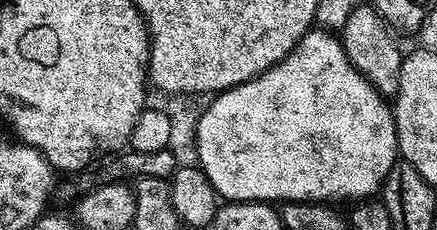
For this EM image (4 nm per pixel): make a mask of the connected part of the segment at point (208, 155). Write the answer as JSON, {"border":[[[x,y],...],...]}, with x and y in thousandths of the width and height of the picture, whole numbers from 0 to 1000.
{"border":[[[707,126],[645,270],[629,274],[613,309],[584,326],[579,343],[554,370],[501,400],[483,435],[487,448],[460,478],[449,570],[453,717],[467,739],[471,770],[481,770],[481,804],[490,804],[497,848],[522,874],[634,874],[632,865],[641,865],[638,874],[650,883],[719,878],[778,891],[785,865],[840,870],[876,817],[879,778],[911,700],[906,504],[890,435],[854,387],[851,361],[838,352],[838,335],[828,335],[819,300],[810,300],[810,283],[792,248],[785,183],[760,152],[767,148],[751,126]]]}

